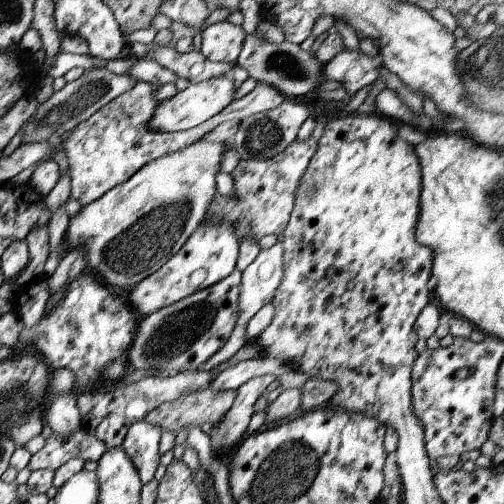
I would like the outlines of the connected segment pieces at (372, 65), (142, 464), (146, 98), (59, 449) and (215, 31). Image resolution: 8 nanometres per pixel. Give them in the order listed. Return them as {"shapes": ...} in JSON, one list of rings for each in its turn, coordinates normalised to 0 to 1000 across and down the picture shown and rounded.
{"shapes":[[[[685,95],[659,119],[639,127],[637,151],[643,157],[675,163],[685,179],[702,187],[754,153],[750,143],[758,131],[754,111],[734,115],[718,101],[694,101]]],[[[282,835],[258,845],[242,877],[242,893],[262,911],[282,960],[298,956],[312,944],[317,865],[321,865],[317,849]]],[[[520,159],[508,165],[506,175],[496,185],[474,198],[462,198],[444,218],[391,252],[361,262],[323,264],[298,258],[298,250],[294,250],[315,204],[306,190],[313,169],[274,163],[262,179],[238,187],[214,202],[210,210],[198,214],[194,222],[183,226],[175,238],[159,242],[135,266],[135,274],[119,286],[119,294],[127,294],[127,306],[135,317],[141,393],[167,411],[194,397],[228,369],[254,361],[254,355],[262,353],[294,321],[302,321],[302,317],[327,306],[361,298],[369,294],[369,288],[385,286],[405,266],[413,266],[423,254],[429,254],[433,246],[440,246],[448,238],[492,234],[500,226],[522,224],[560,206],[563,188],[548,171],[528,167]]],[[[155,849],[139,865],[105,859],[81,893],[62,905],[56,929],[99,931],[109,935],[117,925],[145,909],[161,909],[169,917],[194,917],[210,897],[210,883],[190,865]]],[[[440,38],[403,60],[399,71],[397,103],[413,119],[468,127],[488,67],[480,52]]]]}

